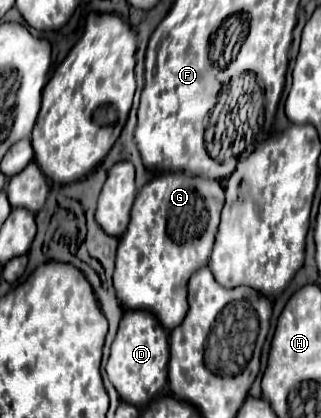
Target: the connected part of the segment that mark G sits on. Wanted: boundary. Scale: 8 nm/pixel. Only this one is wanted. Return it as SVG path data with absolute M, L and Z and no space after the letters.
M182 171L158 175L146 183L134 201L130 225L118 245L114 289L120 303L128 309L150 311L168 331L182 323L188 311L188 279L208 263L224 203L225 192L220 181Z

